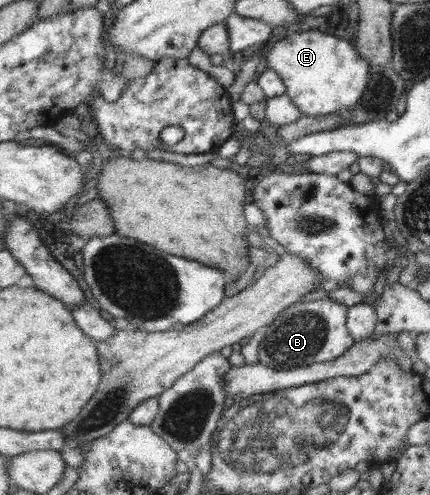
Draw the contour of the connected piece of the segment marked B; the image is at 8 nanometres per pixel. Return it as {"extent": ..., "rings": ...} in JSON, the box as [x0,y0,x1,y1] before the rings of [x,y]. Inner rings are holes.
{"extent":[257,297,355,371],"rings":[[[328,297],[283,308],[265,328],[264,336],[257,345],[257,362],[285,371],[290,366],[320,363],[344,354],[355,342],[346,330],[346,311],[346,306]]]}

